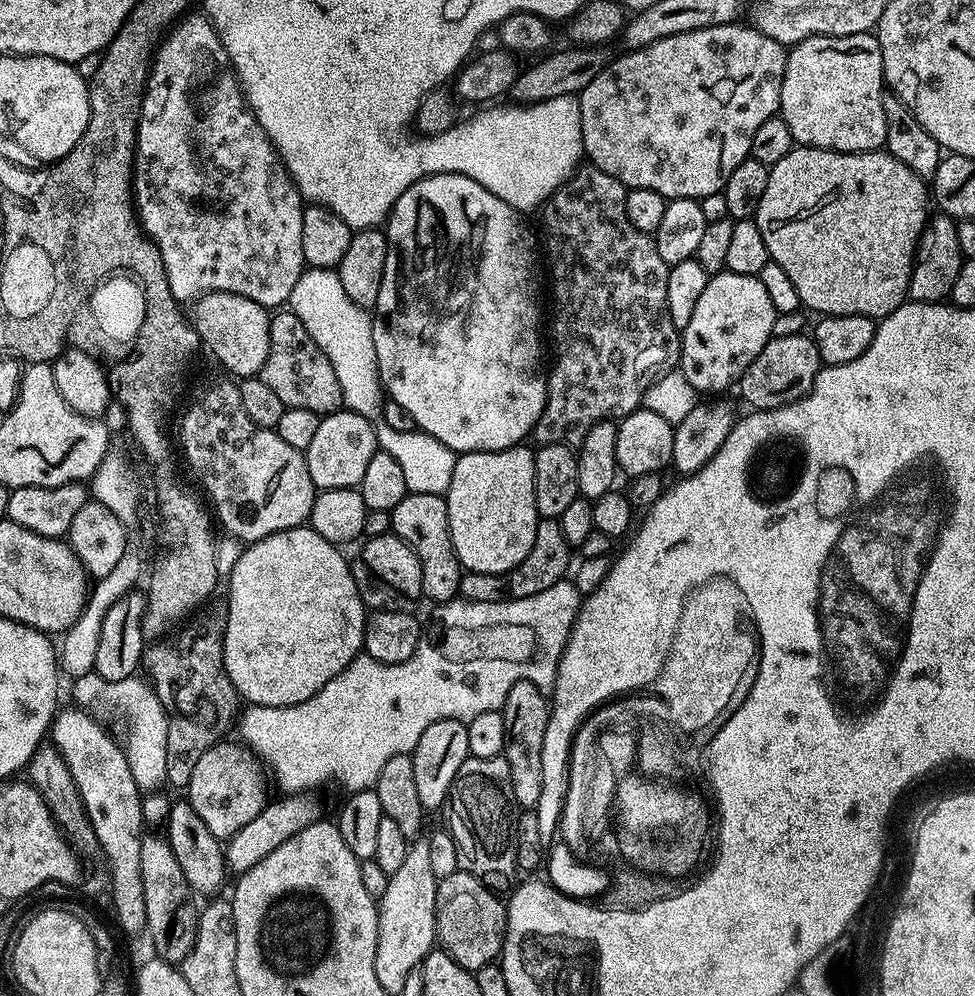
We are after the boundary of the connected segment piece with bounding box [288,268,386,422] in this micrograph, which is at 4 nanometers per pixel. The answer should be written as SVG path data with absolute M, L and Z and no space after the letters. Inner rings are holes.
M325 268L305 269L294 290L291 291L288 306L296 317L302 319L307 333L330 358L338 378L364 376L364 380L348 380L348 388L342 388L343 407L347 411L360 414L367 420L381 421L386 403L383 384L380 376L372 376L372 380L368 380L368 364L372 364L372 372L380 372L375 347L368 348L368 344L374 344L372 316L367 309L350 301L346 290L342 287L339 273ZM368 352L372 352L372 356L368 356ZM348 396L352 396L352 400L348 400Z

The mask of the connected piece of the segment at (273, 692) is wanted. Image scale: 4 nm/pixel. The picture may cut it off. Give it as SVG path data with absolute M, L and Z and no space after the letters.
M301 526L287 528L261 540L251 541L245 547L242 558L238 558L238 566L234 566L232 575L226 580L226 584L228 584L228 594L226 594L228 621L224 636L224 665L230 682L249 705L261 704L262 706L281 708L282 706L294 706L298 702L306 702L306 698L318 694L318 690L322 690L322 686L326 686L326 682L330 682L330 678L334 678L340 673L355 656L361 655L364 646L364 621L366 619L364 600L360 597L360 588L356 585L355 578L352 577L352 568L348 565L347 558L340 552L343 551L337 545L322 538L322 534L318 534L311 526Z

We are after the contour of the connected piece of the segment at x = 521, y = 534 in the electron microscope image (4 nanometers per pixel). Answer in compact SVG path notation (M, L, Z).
M517 446L498 450L497 452L465 452L457 455L454 466L454 478L450 478L450 486L446 493L448 502L448 521L450 522L450 538L454 542L456 557L464 572L477 572L502 576L518 566L526 554L530 554L530 546L534 546L534 534L538 513L534 498L534 458L535 451L528 446Z

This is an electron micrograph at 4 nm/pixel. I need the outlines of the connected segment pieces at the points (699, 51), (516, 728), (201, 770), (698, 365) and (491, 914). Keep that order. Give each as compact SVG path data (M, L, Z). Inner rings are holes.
M733 22L730 24L711 24L708 28L690 30L682 34L674 34L670 38L662 38L645 48L625 51L625 56L609 59L608 64L578 94L580 101L580 113L582 114L582 142L584 143L584 156L591 167L610 174L618 182L622 182L625 188L645 188L662 194L668 200L701 200L703 196L709 196L715 192L724 191L724 181L738 170L738 166L744 160L749 159L754 134L758 126L766 122L766 118L777 115L780 110L780 91L782 90L782 78L786 70L788 52L785 45L774 42L774 38L766 38L754 26L747 23Z
M519 680L514 682L514 686L510 686L510 694L506 694L506 702L502 709L506 734L508 735L508 741L504 743L502 755L504 761L510 766L510 786L514 790L514 801L524 810L535 809L538 794L542 794L542 737L546 734L549 707L550 700L545 689L534 686L532 680Z
M228 743L212 744L210 750L206 750L206 754L198 758L198 763L194 766L194 774L186 777L188 783L186 803L192 807L194 814L198 814L198 818L202 818L202 822L206 822L206 830L210 830L210 834L214 834L221 842L231 840L232 836L238 834L238 830L242 830L252 818L258 818L258 814L270 800L268 780L264 777L265 765L261 757L243 743Z
M730 271L709 275L706 290L698 297L694 314L680 337L679 371L694 386L697 393L720 394L723 388L737 383L744 371L762 354L772 339L777 312L766 294L759 276L734 274Z
M458 870L436 885L436 938L439 947L452 955L458 966L473 974L482 966L493 963L505 951L508 936L505 901L499 900L484 884L487 883L481 877Z

